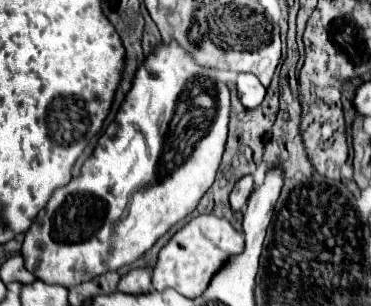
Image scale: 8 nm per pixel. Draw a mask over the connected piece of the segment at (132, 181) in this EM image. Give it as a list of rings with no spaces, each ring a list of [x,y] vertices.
[[[172,40],[170,44],[160,42],[154,46],[154,52],[148,54],[144,58],[144,62],[138,66],[124,102],[120,104],[114,120],[108,124],[108,128],[100,136],[94,152],[82,164],[80,174],[74,176],[66,186],[54,190],[48,204],[40,210],[40,214],[36,216],[32,226],[28,228],[24,244],[22,244],[22,256],[26,258],[26,268],[30,272],[34,272],[36,278],[48,280],[48,284],[64,284],[66,288],[70,288],[72,284],[92,280],[92,276],[98,276],[100,272],[118,270],[120,266],[126,266],[126,264],[132,264],[134,260],[138,260],[146,250],[150,250],[156,244],[158,238],[162,238],[172,226],[176,226],[180,220],[184,220],[188,214],[194,212],[200,198],[206,194],[206,190],[212,186],[212,182],[216,178],[216,172],[218,172],[218,166],[220,166],[220,160],[224,154],[226,136],[228,136],[228,122],[230,122],[230,90],[224,82],[222,84],[210,82],[210,86],[206,86],[206,80],[208,80],[206,76],[212,76],[212,72],[214,70],[202,68],[200,64],[196,64],[196,60],[190,56],[190,52],[184,52],[184,48],[176,40]]]

